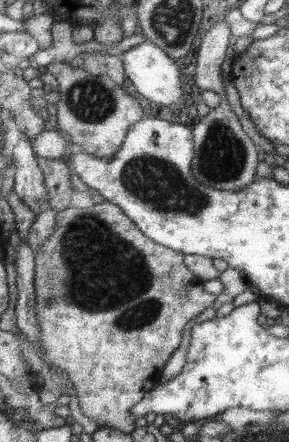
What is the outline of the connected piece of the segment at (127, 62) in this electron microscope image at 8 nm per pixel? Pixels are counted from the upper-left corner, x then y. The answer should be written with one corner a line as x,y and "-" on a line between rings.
143,41
122,52
121,59
124,77
133,84
133,88
151,103
155,102
160,106
175,104
181,98
179,90
179,71
169,60
169,56
151,41

